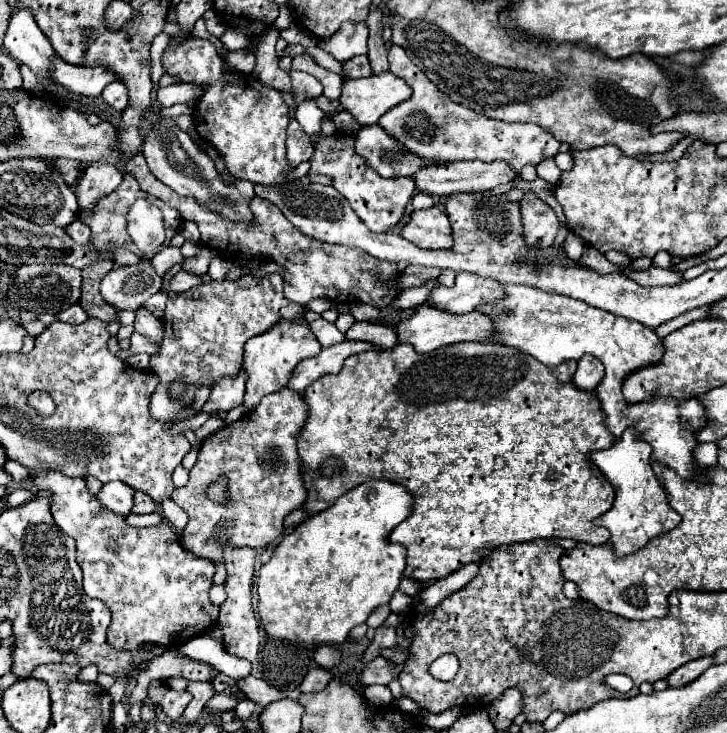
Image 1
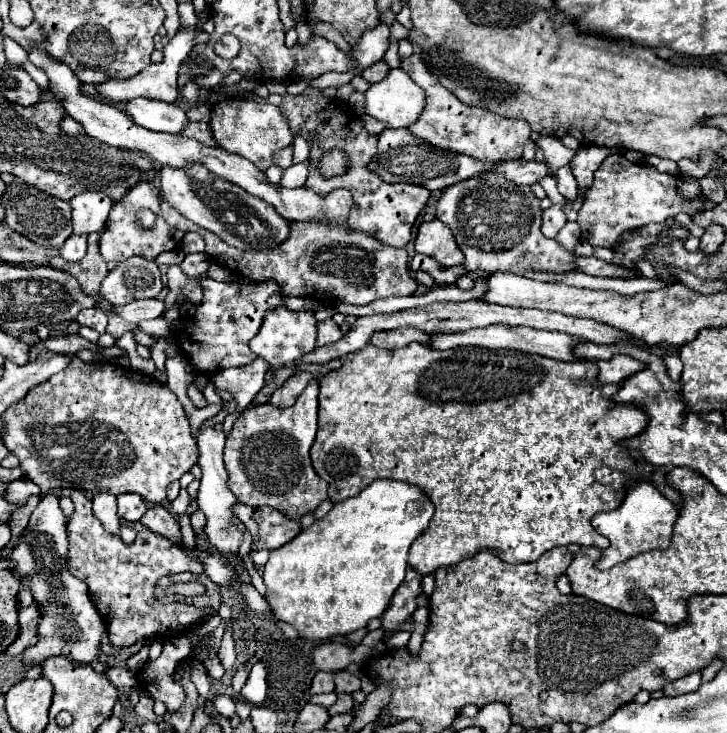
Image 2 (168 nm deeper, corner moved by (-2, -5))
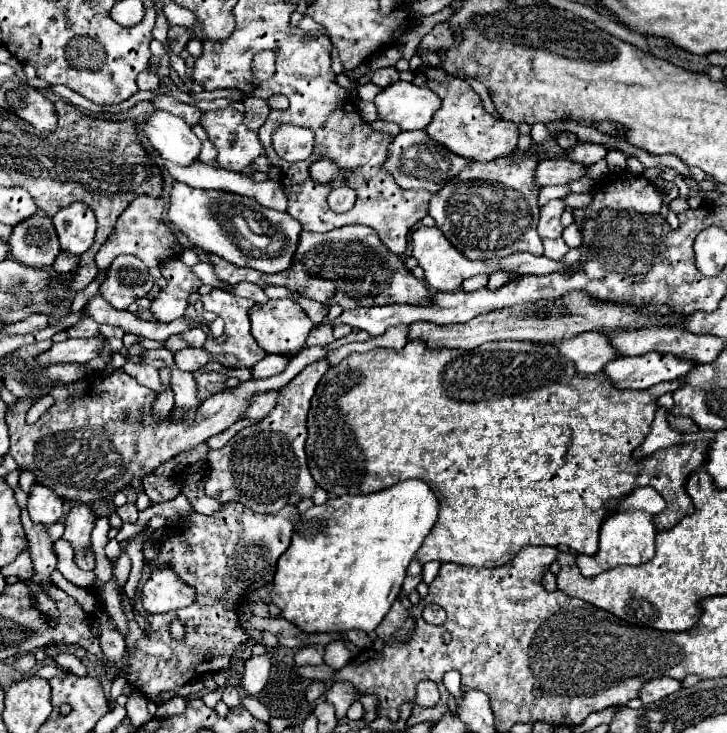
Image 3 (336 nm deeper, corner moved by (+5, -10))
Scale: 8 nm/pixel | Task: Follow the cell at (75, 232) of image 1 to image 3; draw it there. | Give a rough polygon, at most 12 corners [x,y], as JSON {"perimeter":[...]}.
{"perimeter":[[61,252],[53,262],[59,274],[71,274],[79,266],[75,254]]}

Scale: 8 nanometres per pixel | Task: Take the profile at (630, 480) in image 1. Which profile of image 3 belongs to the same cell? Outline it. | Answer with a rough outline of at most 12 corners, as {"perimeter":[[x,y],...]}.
{"perimeter":[[635,488],[599,530],[599,552],[577,556],[583,576],[655,554],[665,500]]}

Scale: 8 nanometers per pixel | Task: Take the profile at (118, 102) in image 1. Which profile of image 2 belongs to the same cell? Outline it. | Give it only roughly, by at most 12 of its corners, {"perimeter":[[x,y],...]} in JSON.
{"perimeter":[[134,99],[126,113],[150,131],[180,135],[186,111],[166,101]]}

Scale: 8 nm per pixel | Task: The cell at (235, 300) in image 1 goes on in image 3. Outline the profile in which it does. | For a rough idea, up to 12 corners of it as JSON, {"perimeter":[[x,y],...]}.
{"perimeter":[[213,288],[203,308],[225,320],[225,342],[211,332],[203,350],[251,368],[263,350],[251,336],[255,302]]}

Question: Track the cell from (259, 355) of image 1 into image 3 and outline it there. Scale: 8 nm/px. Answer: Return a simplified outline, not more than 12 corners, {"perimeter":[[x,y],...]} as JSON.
{"perimeter":[[293,300],[251,308],[265,354],[299,354],[315,326]]}

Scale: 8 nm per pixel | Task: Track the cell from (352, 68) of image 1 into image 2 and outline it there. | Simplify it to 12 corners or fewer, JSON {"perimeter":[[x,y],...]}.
{"perimeter":[[384,61],[362,71],[370,83],[378,83],[388,75],[390,67]]}

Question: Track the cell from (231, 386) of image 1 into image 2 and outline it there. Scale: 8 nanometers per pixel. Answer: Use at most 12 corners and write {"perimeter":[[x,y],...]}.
{"perimeter":[[262,357],[250,365],[222,369],[212,377],[228,391],[236,411],[224,419],[226,435],[236,417],[262,389],[270,365]]}

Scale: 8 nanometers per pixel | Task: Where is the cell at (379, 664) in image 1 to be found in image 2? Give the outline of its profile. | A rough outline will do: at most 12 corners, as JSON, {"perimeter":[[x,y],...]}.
{"perimeter":[[348,671],[334,673],[336,693],[354,693],[360,679]]}

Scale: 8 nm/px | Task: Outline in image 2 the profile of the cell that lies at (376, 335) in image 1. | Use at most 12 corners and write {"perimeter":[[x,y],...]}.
{"perimeter":[[420,329],[378,331],[372,345],[398,349],[412,341],[426,345],[430,335]]}

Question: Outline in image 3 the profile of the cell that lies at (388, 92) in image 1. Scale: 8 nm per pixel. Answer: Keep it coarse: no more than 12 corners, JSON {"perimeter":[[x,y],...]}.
{"perimeter":[[401,80],[373,102],[379,120],[423,130],[441,106],[429,88]]}

